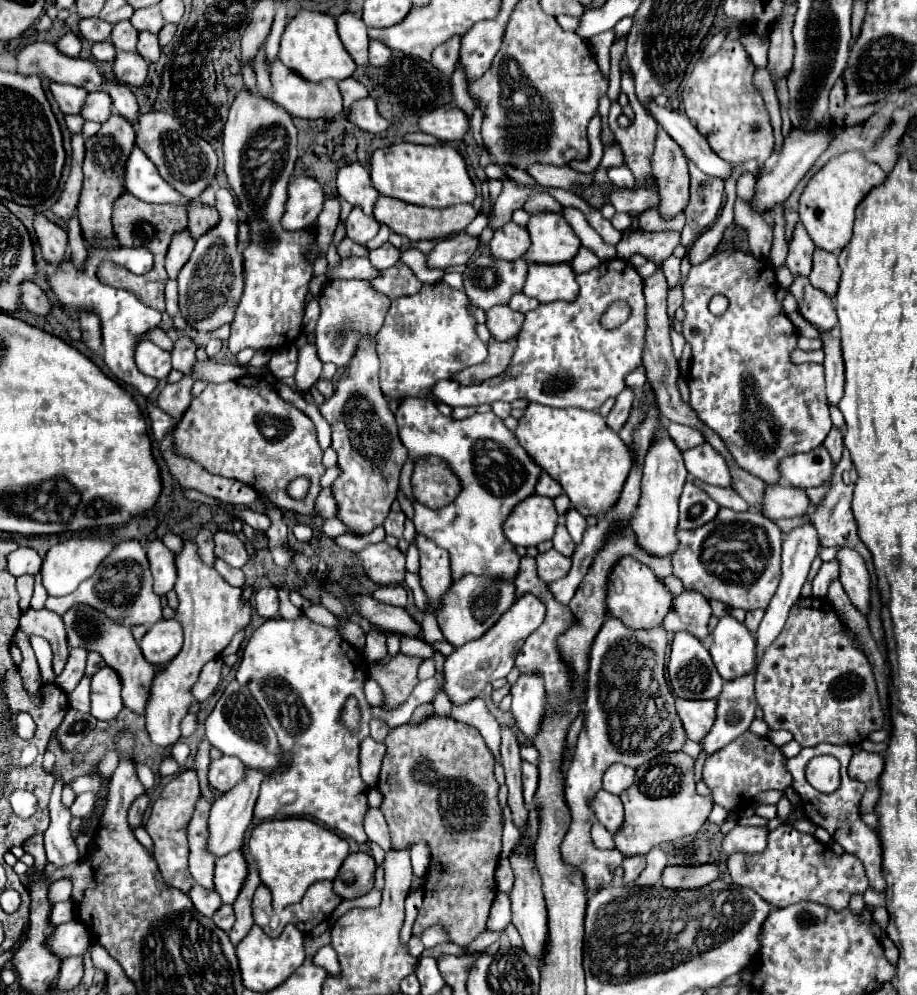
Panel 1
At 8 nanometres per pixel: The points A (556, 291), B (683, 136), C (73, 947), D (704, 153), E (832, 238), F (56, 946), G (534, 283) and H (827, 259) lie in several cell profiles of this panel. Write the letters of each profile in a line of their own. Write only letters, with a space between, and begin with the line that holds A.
A G
B D
C F
E
H

